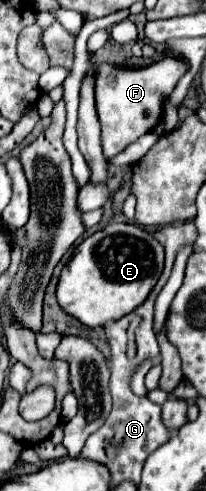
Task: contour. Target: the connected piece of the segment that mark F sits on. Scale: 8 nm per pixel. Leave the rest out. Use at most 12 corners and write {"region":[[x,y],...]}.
{"region":[[177,58],[141,70],[101,64],[95,106],[107,158],[161,120],[187,72]]}

